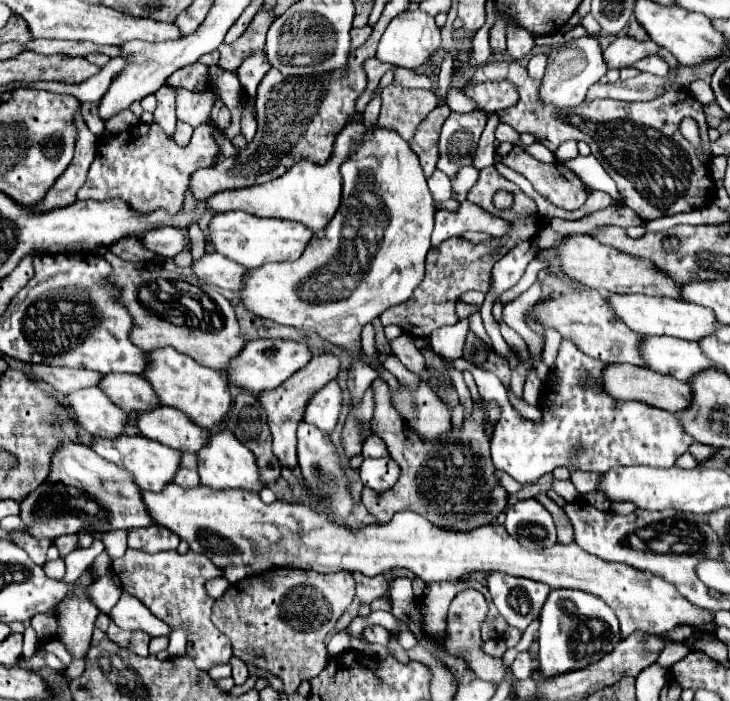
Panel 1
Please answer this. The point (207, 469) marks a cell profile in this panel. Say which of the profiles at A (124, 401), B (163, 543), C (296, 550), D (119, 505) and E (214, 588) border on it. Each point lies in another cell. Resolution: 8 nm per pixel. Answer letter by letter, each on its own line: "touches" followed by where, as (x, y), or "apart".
A: apart
B: apart
C: touches (228, 488)
D: apart
E: apart

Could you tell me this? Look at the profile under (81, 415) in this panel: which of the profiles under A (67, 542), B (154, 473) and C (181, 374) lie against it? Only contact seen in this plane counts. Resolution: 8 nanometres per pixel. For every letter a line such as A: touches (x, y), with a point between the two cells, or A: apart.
A: apart
B: touches (108, 437)
C: apart

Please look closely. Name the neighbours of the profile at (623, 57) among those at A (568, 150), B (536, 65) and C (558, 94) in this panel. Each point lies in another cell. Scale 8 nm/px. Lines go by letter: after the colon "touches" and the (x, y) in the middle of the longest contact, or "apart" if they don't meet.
A: apart
B: apart
C: touches (603, 59)

